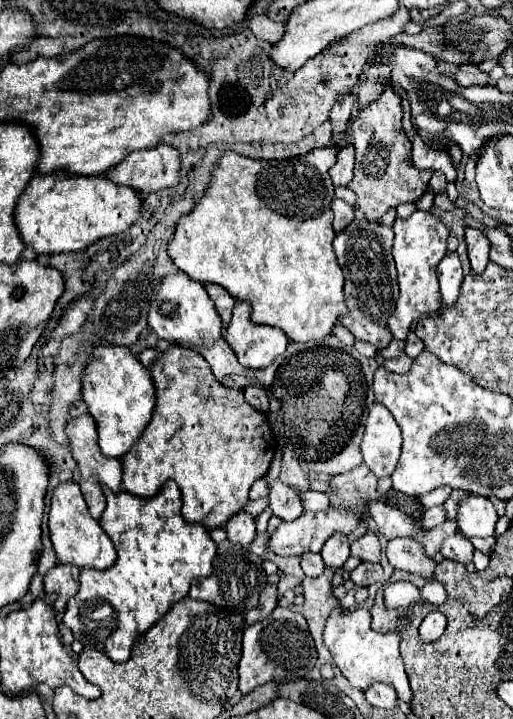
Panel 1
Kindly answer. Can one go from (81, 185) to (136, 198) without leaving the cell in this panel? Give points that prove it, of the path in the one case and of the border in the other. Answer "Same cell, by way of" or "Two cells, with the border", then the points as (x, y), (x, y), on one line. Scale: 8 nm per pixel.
Same cell, by way of (94, 181), (108, 195)

